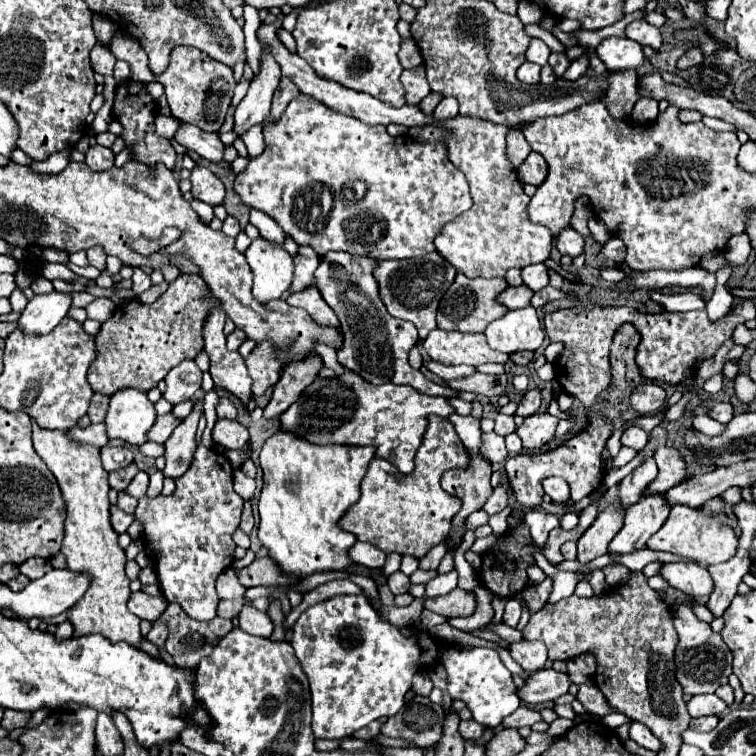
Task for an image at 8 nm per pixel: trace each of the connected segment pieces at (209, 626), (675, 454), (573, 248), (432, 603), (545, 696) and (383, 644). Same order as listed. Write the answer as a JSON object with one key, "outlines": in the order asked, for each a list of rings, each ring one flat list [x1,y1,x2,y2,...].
{"outlines":[[[171,602,171,604,167,606,167,610,159,616,159,620,161,620,161,622,167,626,167,630,169,630,169,636,167,636,167,640,165,640,165,648,167,648,167,652,173,656,173,662,175,662,177,666,183,666,183,668,185,668,185,666,197,666,197,662,201,662,201,658,209,656,209,654,213,652,213,646,217,646,217,642,233,630,231,620,219,618,219,616,213,618,213,620,209,620,209,622,197,622,197,620,189,618,175,602]],[[663,446,659,448,659,474,657,478,649,484,647,490,643,490,641,498,649,494,661,494,667,492,669,488,677,486,685,478,685,456,679,452,675,446]],[[567,228,557,236,557,248,559,248,561,254,577,258,577,256,581,256,585,252,585,240,573,228]],[[455,588,445,596,437,596,437,598,429,598,425,602,425,608,453,618,453,616,471,616,477,608,477,600,475,600,475,592,467,592,463,588]],[[553,668,541,670,541,672,529,676,525,686,519,688,519,698,527,704,543,704,543,702,555,700,561,694,565,694,569,690,569,686,571,686,569,674,555,672]],[[333,596,307,608,293,626,293,648,305,674,309,676,315,738,347,738,377,718,389,718,397,714,405,704,403,698,411,688,413,676,423,668,431,668,435,664,441,664,447,670,447,694,453,700,463,700,471,710,473,720,481,722,487,728,499,726,505,716,513,714,521,706,513,676,501,662,497,650,441,644,425,630,413,630,409,636,405,636,399,626,381,618,381,614,365,596]]]}

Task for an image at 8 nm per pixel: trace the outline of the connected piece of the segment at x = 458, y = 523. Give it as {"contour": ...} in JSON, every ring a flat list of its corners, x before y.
{"contour":[[471,454,471,466,467,470,447,470,441,478,441,486,463,500,463,508,459,510,459,514,453,518,453,528,449,532,451,538,451,546,459,546,461,538,463,538,463,522,465,518,475,512,481,510,485,500,489,498,489,494,493,492,489,478,491,478,491,464,487,464,485,460,481,460,479,456]]}

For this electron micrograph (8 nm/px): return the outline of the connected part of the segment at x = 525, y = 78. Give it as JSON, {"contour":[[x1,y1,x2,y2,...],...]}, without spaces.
{"contour":[[523,62,517,70,517,78,525,84,537,84,539,82,539,72,541,72,541,66,537,66,533,62]]}

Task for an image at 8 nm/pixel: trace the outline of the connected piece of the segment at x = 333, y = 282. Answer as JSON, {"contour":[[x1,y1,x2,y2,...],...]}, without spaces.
{"contour":[[329,252,325,254,325,258,321,258,319,268,315,270,317,288,323,300,337,314,341,322,341,332,345,336,345,344,337,352,339,362,355,374,359,374,361,378,369,380,371,384,409,384,415,390,429,396,458,397,457,391,429,382,419,370,409,366,407,356,413,344,419,342,419,334,411,322,397,320,385,310,375,278,377,264,379,260,375,258,345,252]]}

